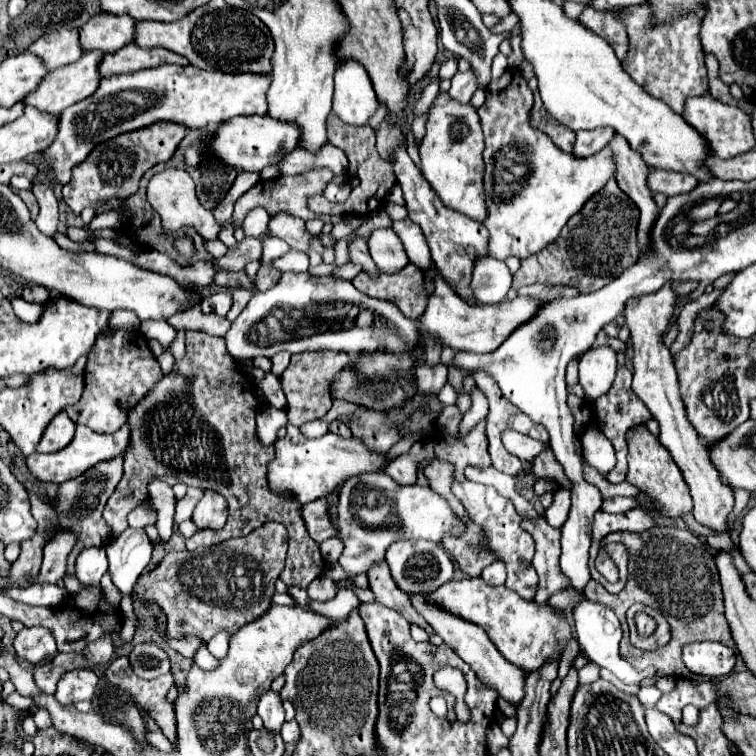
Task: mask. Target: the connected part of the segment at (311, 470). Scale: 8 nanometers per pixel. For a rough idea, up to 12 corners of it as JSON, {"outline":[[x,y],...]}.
{"outline":[[288,424],[268,466],[270,488],[300,504],[340,480],[380,472],[388,454],[360,438],[306,440]]}

